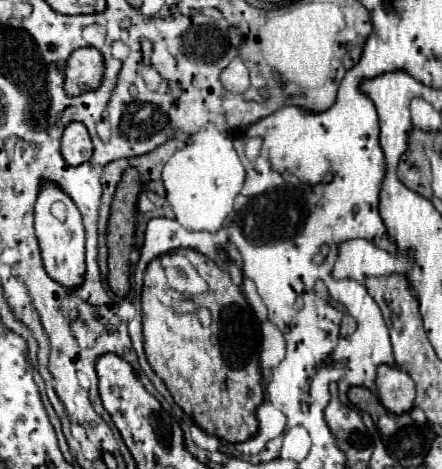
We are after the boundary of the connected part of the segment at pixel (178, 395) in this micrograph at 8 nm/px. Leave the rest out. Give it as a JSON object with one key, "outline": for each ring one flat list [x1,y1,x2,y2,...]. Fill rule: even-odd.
{"outline":[[154,259,148,265,142,289,144,351,154,373,164,381,174,401,198,427,222,441,240,443,256,435,256,407,264,401,260,377,260,325,248,299,240,287,232,283,228,273,218,269,216,263,206,263,200,273,210,289,196,301,208,301,212,313,218,307,218,315,212,315,212,327,208,329,204,329,192,313,176,315,170,311,172,301,180,299,182,293,168,285,160,259],[246,389,252,389,254,395,246,397]]}

